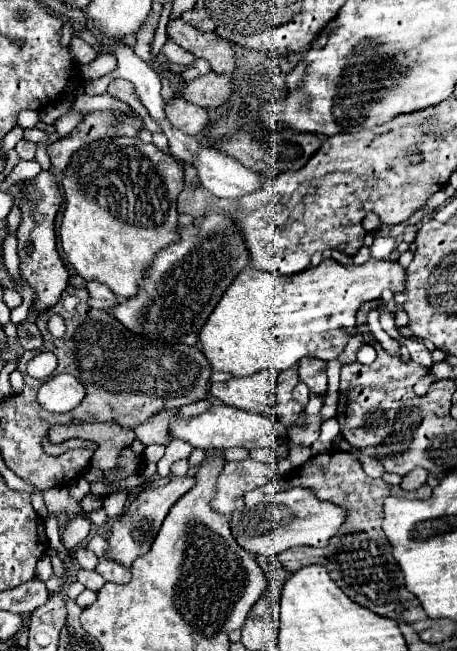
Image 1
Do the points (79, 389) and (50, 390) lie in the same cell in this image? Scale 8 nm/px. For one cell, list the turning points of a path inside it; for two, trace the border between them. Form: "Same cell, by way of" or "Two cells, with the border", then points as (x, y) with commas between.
Same cell, by way of (64, 395)

